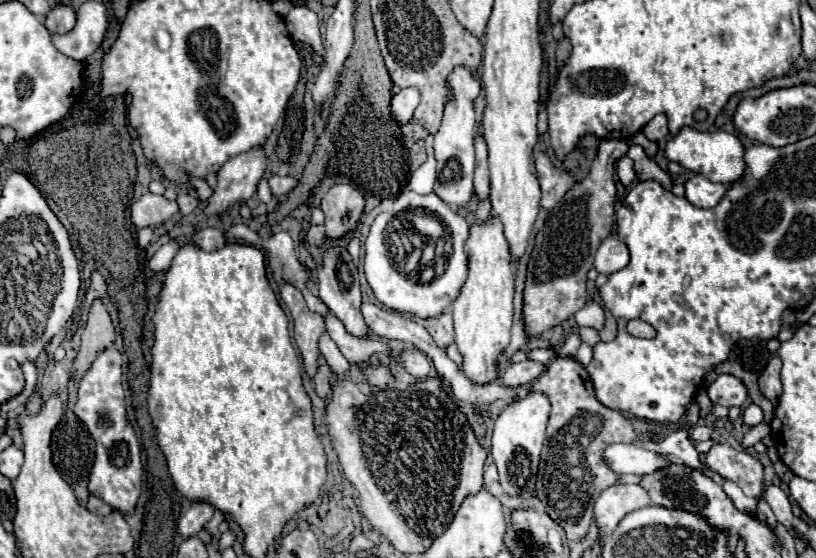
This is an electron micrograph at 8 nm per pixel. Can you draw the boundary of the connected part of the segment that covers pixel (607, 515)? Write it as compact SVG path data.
M613 484L605 488L593 504L595 524L603 536L609 536L619 520L633 510L649 506L651 500L639 484Z

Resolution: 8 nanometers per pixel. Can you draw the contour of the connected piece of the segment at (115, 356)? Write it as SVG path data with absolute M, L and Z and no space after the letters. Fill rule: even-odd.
M107 348L97 356L91 370L79 382L79 400L75 414L89 428L95 440L95 462L89 476L89 492L99 496L123 514L131 514L141 494L141 450L135 430L131 428L125 412L125 394L121 386L121 354L115 348Z

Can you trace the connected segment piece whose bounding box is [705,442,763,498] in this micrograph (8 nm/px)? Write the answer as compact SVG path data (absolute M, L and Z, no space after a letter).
M729 442L713 444L705 454L705 464L723 478L737 482L747 496L759 498L763 494L763 466L747 452L733 448Z

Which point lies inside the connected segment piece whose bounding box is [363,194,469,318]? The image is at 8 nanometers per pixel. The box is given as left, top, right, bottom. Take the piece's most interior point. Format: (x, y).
(391, 288)

